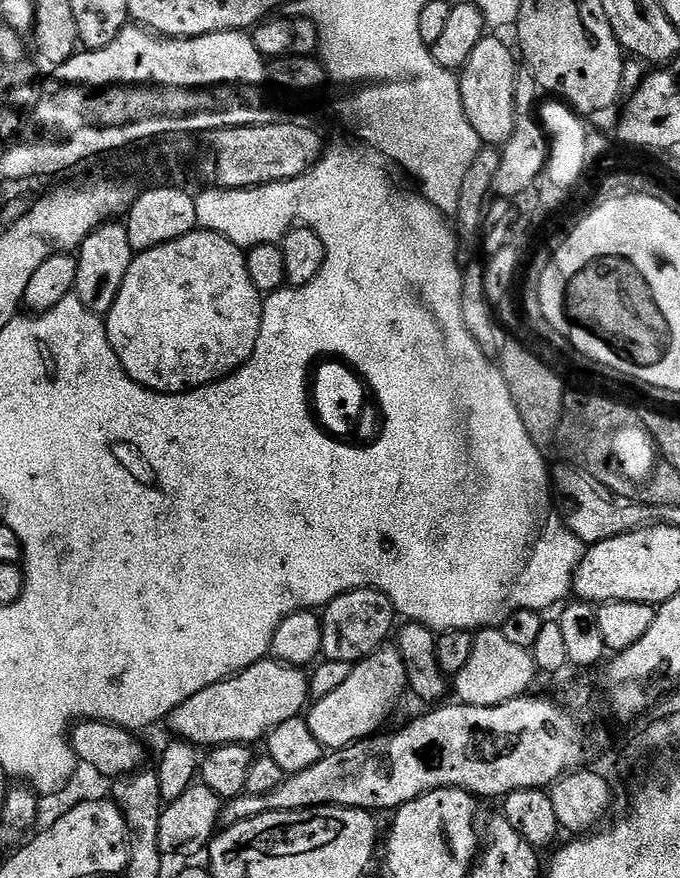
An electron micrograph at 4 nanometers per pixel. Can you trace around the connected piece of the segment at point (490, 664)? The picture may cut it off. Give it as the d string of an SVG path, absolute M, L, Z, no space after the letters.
M499 627L485 628L474 635L474 650L466 666L454 678L454 696L461 704L470 706L498 706L525 695L538 677L538 669L529 649L514 646Z

